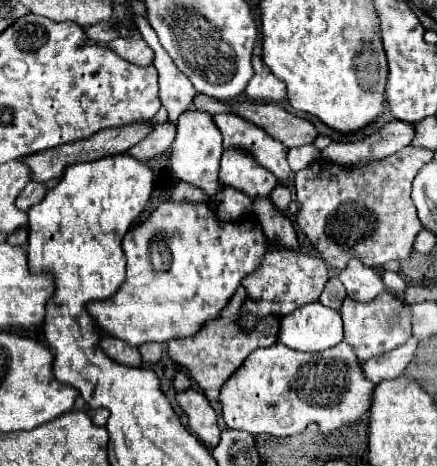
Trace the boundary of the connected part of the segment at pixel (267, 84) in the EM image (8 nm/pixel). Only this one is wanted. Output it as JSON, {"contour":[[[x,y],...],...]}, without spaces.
{"contour":[[[260,56],[252,58],[254,76],[246,86],[246,96],[256,102],[284,102],[286,100],[286,84],[272,74],[272,70],[264,64]]]}

